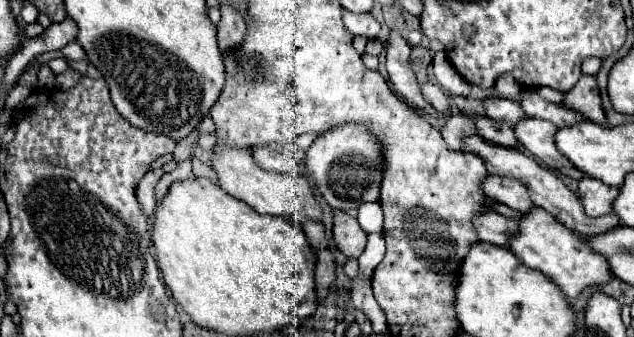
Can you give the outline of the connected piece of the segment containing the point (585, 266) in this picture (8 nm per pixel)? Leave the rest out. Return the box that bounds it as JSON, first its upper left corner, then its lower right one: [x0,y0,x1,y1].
[510,207,612,299]

